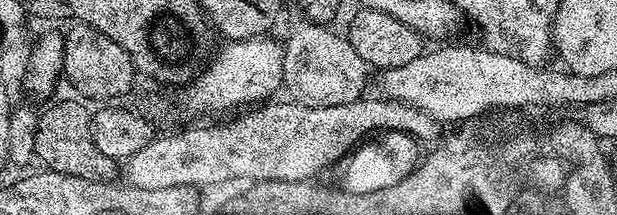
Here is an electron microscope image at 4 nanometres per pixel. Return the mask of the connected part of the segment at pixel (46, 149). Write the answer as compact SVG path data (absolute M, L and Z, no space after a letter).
M75 97L68 98L65 102L56 102L40 119L36 122L36 154L44 161L43 165L54 172L62 172L66 176L78 176L82 180L91 182L110 182L117 176L118 163L110 156L105 156L103 152L98 152L98 144L90 137L90 118L86 113L84 115L83 101Z

